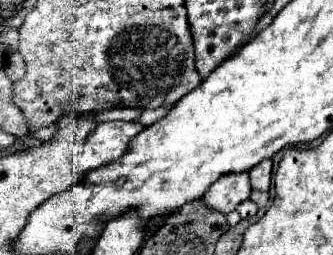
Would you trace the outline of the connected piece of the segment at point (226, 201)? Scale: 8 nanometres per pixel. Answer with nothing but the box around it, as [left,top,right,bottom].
[204,172,250,214]

